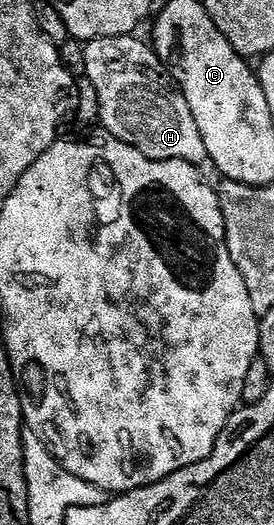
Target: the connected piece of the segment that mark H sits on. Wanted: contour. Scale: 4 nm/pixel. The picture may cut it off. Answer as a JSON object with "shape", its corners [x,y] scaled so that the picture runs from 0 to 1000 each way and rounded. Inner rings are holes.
{"shape":[[[500,69],[354,72],[310,82],[310,105],[307,143],[347,160],[369,208],[361,232],[383,238],[380,253],[449,267],[449,274],[569,309],[752,307],[741,259],[726,259],[726,236],[697,221],[697,198],[682,198],[540,78],[511,80]]]}

